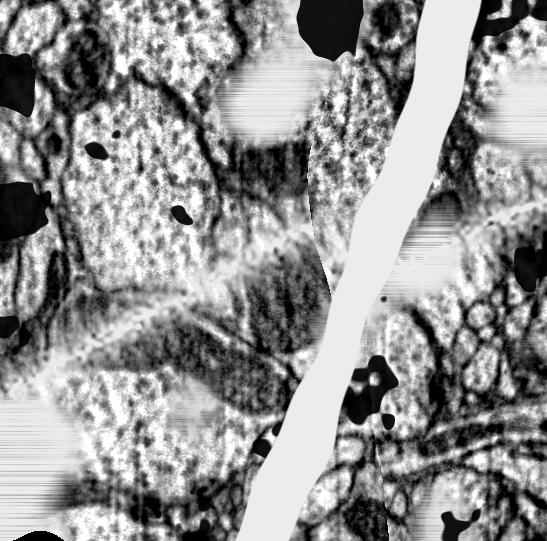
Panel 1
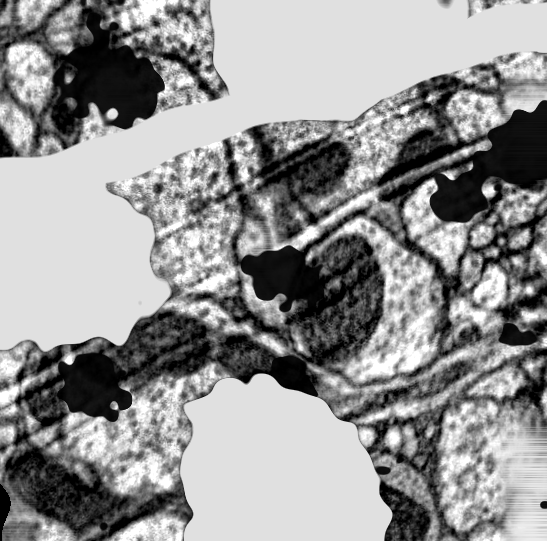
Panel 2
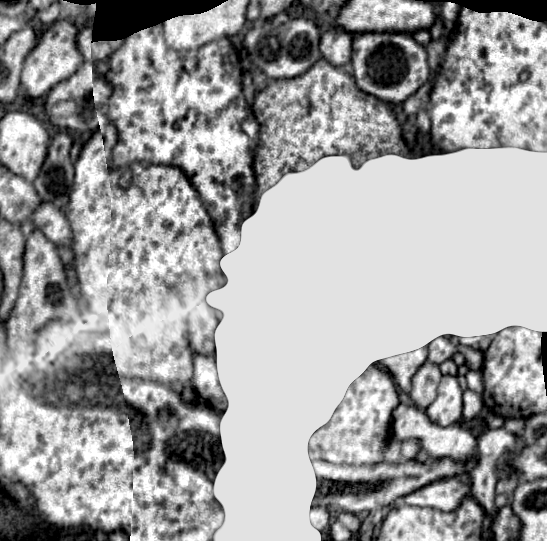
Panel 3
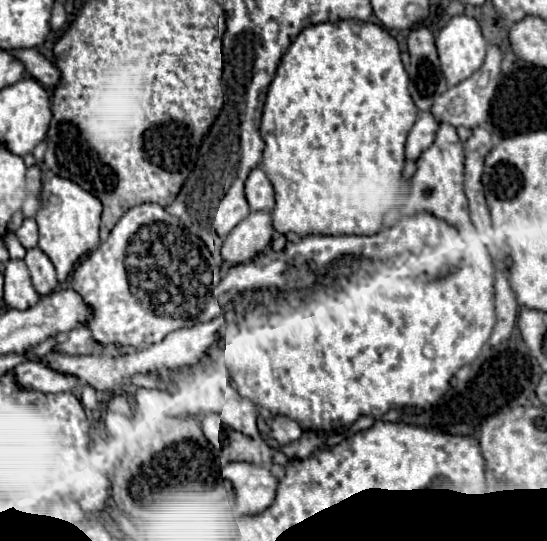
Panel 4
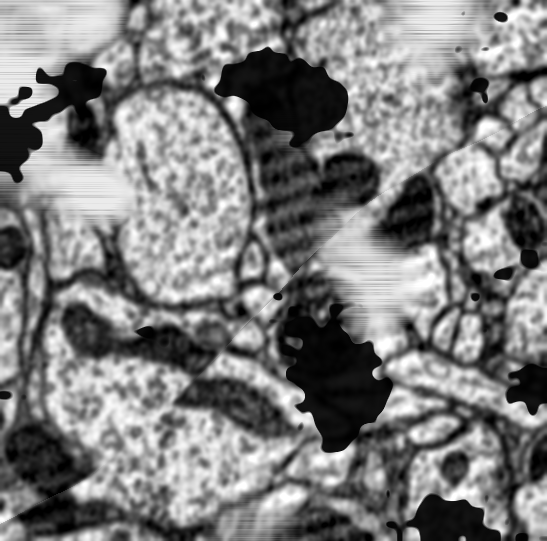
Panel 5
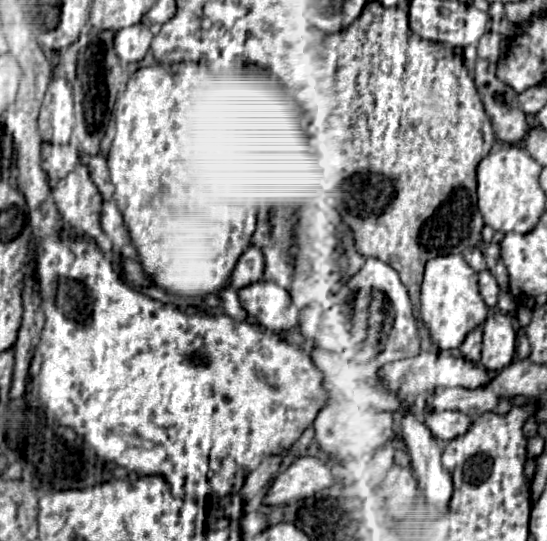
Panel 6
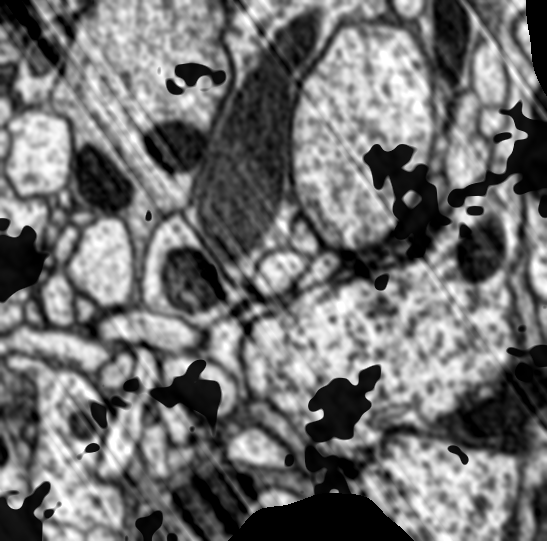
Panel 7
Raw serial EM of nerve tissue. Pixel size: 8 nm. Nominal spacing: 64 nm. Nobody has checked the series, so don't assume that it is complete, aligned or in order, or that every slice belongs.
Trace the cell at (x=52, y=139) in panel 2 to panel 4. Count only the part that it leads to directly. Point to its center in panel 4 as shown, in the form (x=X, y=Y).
(x=424, y=133)

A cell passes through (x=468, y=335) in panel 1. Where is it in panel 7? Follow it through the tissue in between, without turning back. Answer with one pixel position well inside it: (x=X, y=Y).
(x=86, y=310)

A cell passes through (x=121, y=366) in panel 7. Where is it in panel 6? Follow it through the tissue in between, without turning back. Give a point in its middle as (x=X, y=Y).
(x=445, y=426)

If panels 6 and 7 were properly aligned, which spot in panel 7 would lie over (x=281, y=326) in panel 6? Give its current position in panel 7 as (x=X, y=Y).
(x=272, y=294)

